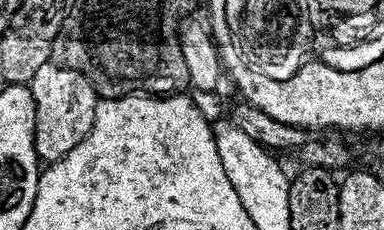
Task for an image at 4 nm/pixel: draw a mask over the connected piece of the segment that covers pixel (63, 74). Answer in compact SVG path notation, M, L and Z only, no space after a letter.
M55 62L42 64L34 72L30 89L36 105L36 127L34 128L34 148L41 163L51 164L62 160L83 138L88 137L94 124L94 112L98 95L82 72L57 66Z

